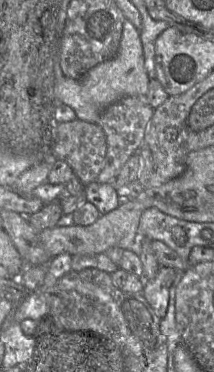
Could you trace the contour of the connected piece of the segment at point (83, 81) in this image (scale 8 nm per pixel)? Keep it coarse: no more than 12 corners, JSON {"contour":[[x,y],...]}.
{"contour":[[125,19],[117,54],[78,79],[57,79],[58,102],[98,123],[149,81],[140,30]]}

